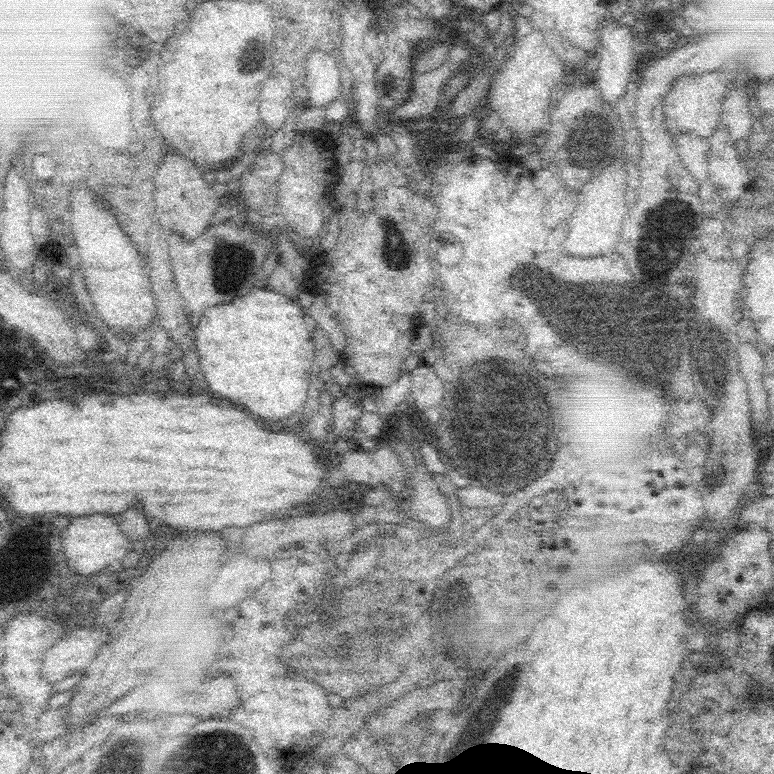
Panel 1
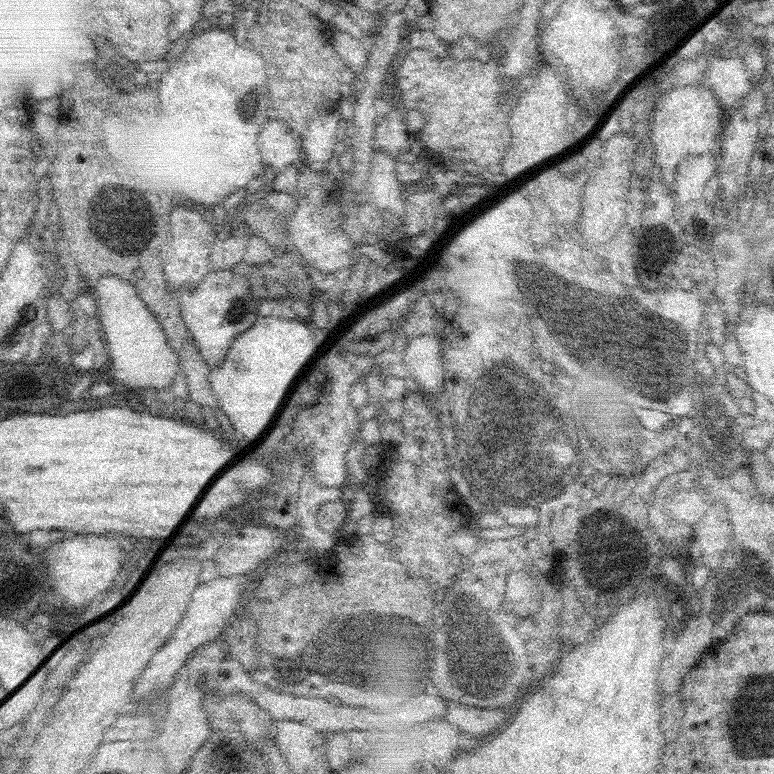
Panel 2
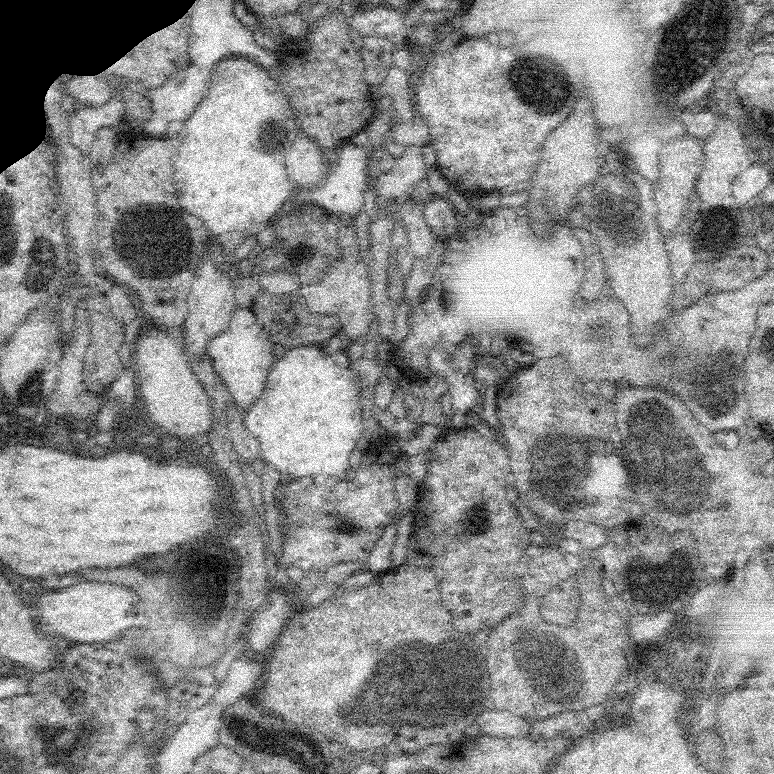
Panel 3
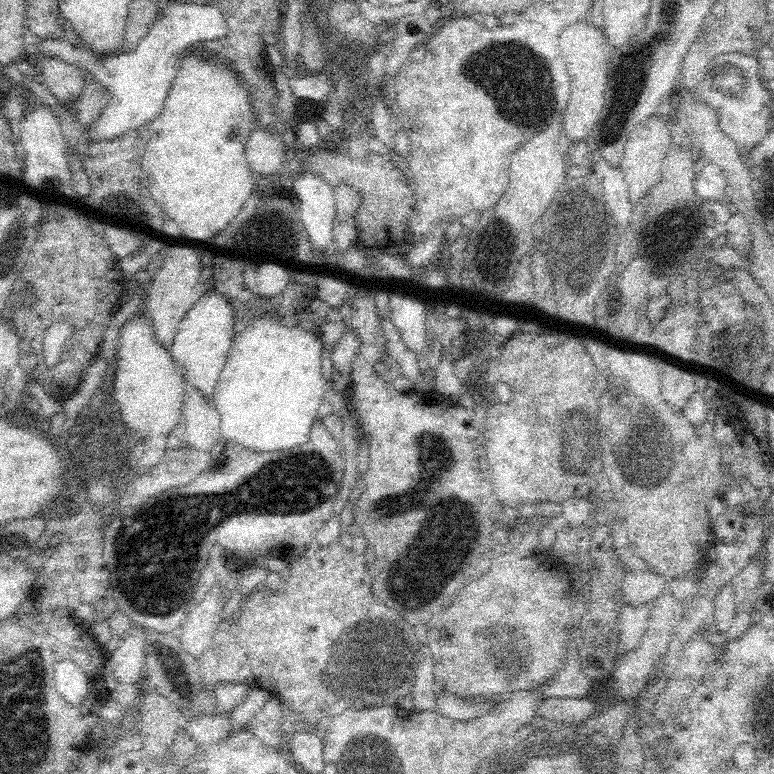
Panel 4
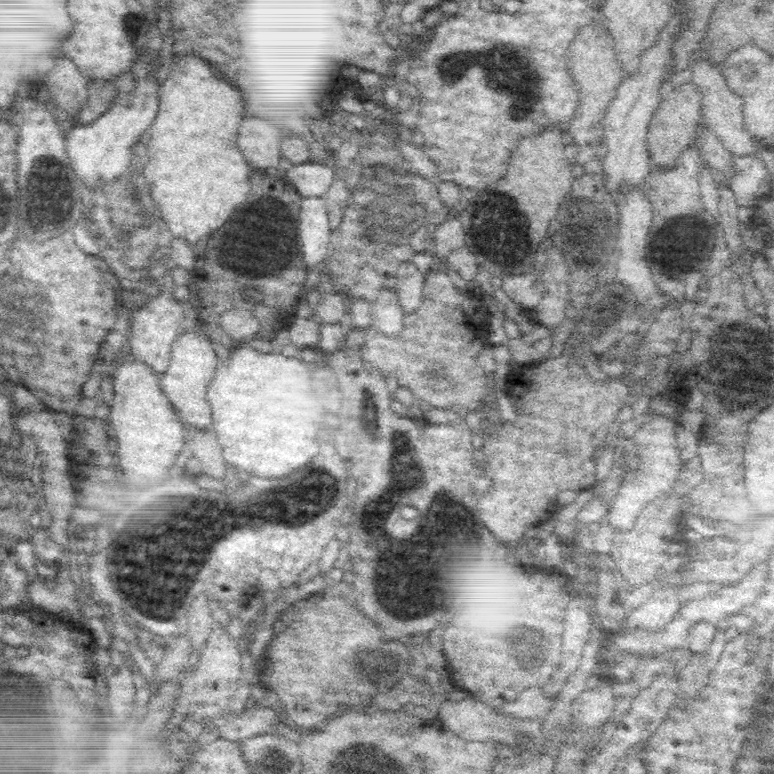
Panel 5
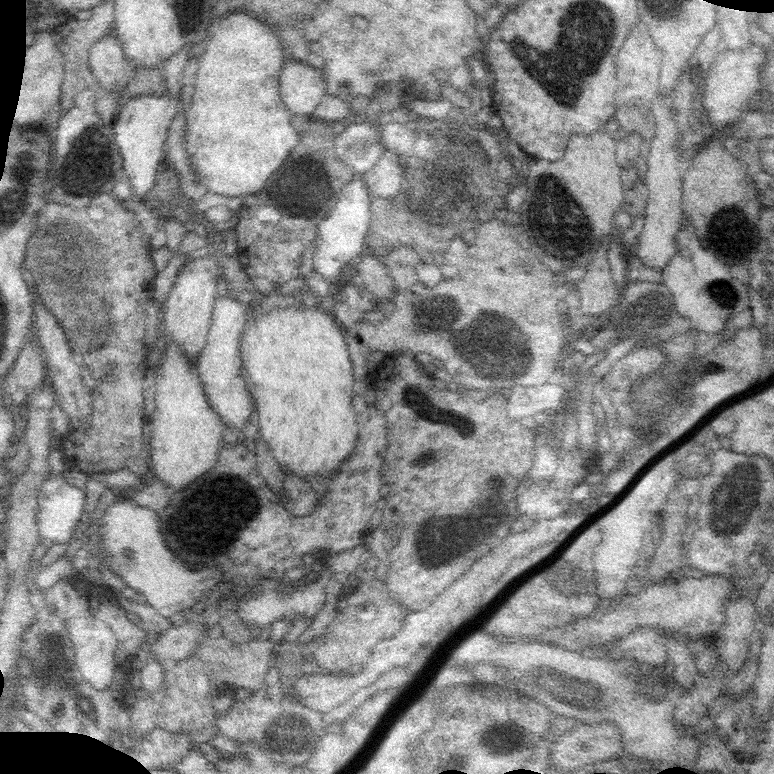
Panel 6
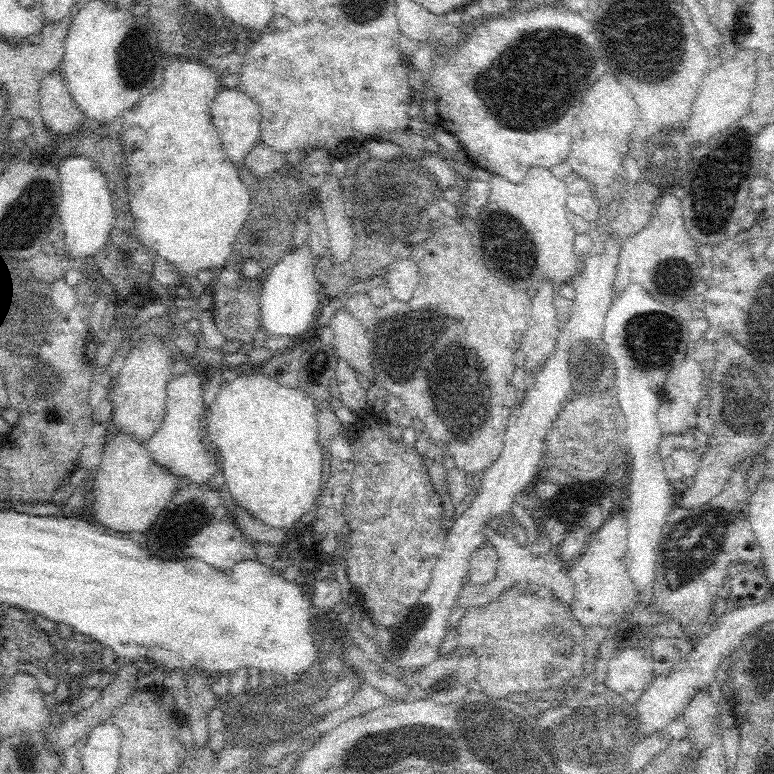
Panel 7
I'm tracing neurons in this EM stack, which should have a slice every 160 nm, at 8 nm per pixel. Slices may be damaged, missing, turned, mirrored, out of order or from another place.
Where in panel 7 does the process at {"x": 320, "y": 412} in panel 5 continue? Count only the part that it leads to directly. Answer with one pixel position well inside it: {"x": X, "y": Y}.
{"x": 269, "y": 436}

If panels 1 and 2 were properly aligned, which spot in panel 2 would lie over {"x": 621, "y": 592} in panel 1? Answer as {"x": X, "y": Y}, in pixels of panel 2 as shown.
{"x": 627, "y": 601}

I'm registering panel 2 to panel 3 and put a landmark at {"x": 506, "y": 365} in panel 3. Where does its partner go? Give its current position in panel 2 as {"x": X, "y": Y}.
{"x": 456, "y": 314}

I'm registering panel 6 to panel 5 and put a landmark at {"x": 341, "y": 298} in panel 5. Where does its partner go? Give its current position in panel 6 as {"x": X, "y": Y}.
{"x": 384, "y": 249}

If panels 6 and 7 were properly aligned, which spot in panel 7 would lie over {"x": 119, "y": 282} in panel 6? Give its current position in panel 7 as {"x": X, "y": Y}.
{"x": 67, "y": 334}

